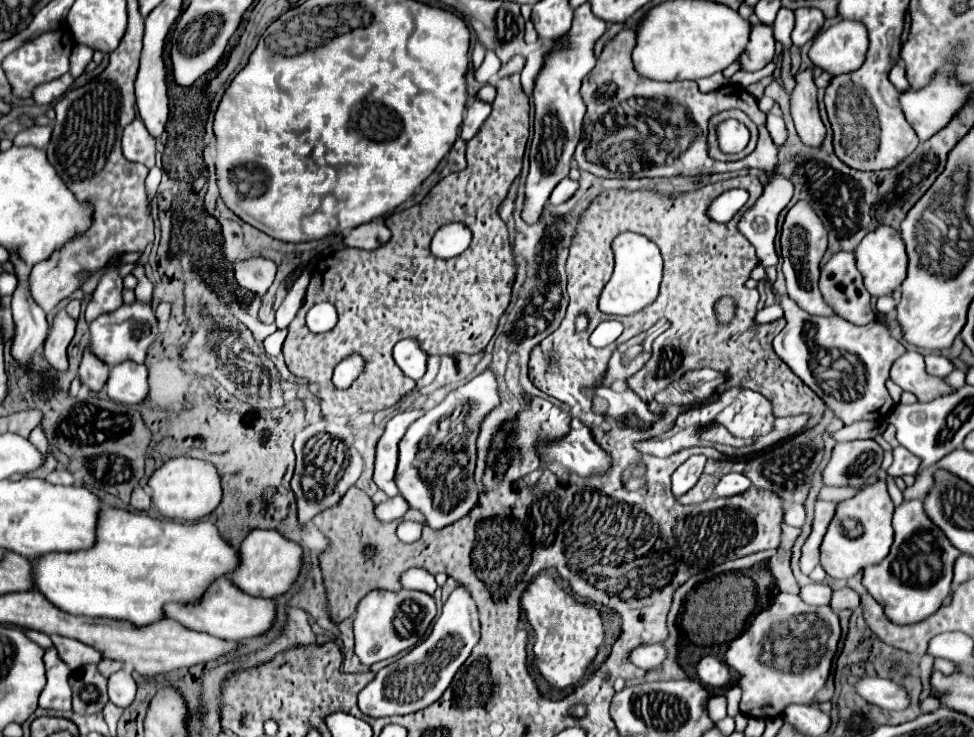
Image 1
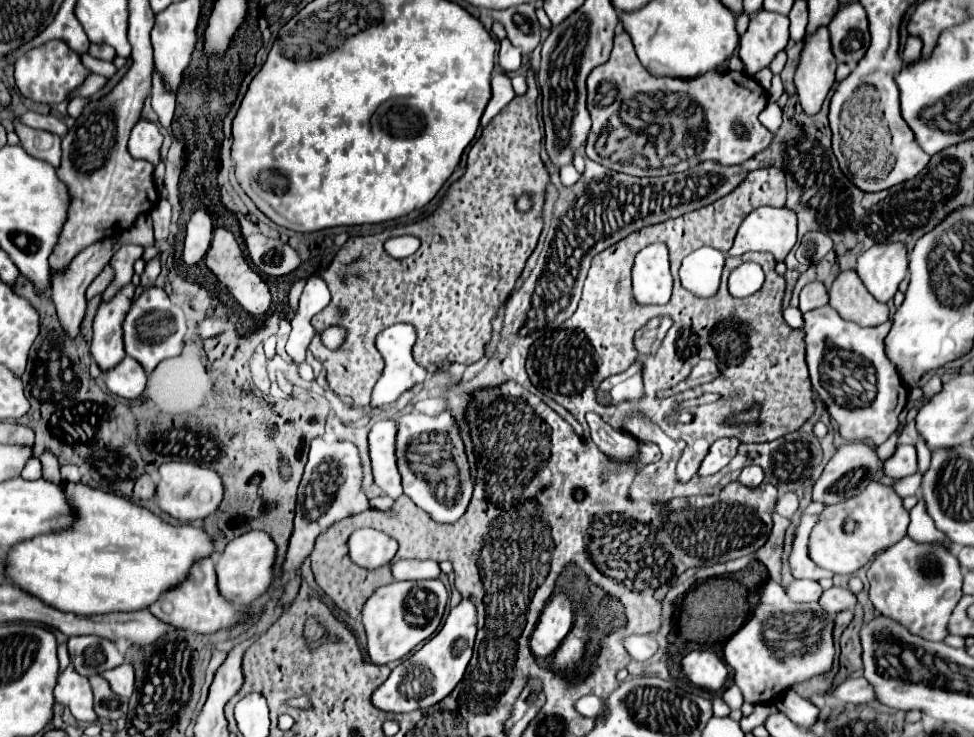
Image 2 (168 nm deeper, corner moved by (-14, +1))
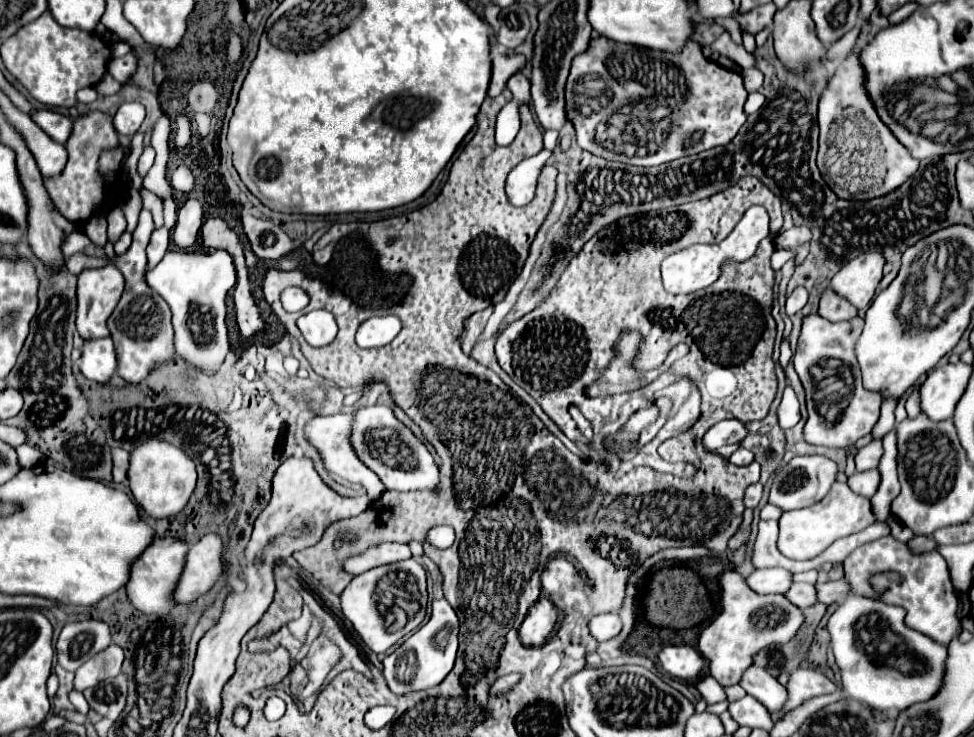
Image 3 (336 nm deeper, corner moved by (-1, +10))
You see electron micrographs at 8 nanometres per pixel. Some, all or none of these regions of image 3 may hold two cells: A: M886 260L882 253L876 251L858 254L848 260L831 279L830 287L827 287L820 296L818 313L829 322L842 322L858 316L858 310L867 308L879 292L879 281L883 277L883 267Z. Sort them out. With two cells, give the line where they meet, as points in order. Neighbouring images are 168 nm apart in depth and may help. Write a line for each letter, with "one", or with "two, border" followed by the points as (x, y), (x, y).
A: two, border (829, 287), (841, 296), (846, 297), (858, 309)

